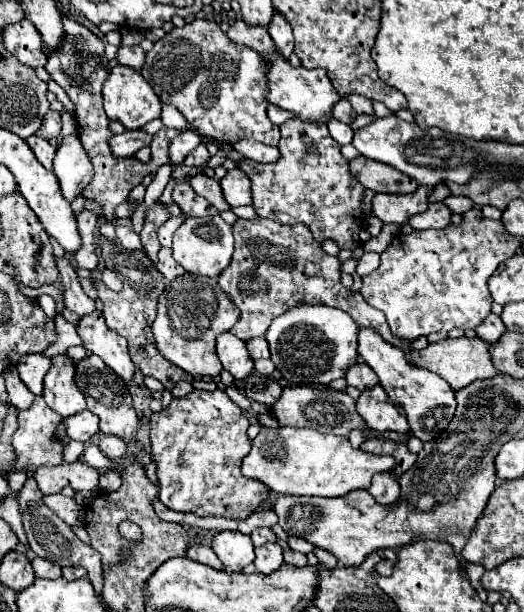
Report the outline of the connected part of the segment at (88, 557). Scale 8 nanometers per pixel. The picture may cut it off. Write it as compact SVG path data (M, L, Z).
M39 507L37 511L25 511L23 513L23 527L25 527L25 533L27 533L27 539L29 539L29 547L35 551L37 557L43 557L43 559L49 559L49 561L55 561L59 563L61 567L65 565L81 565L89 571L89 581L93 583L95 587L95 593L101 595L101 589L103 589L103 571L101 571L101 555L87 543L83 543L73 531L71 527L61 521L57 515L53 515L47 507Z

